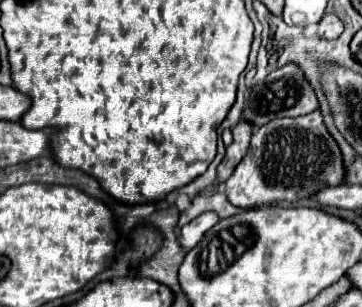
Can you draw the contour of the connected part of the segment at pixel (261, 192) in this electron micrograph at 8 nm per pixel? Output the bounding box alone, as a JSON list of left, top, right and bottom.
[224,110,344,208]

